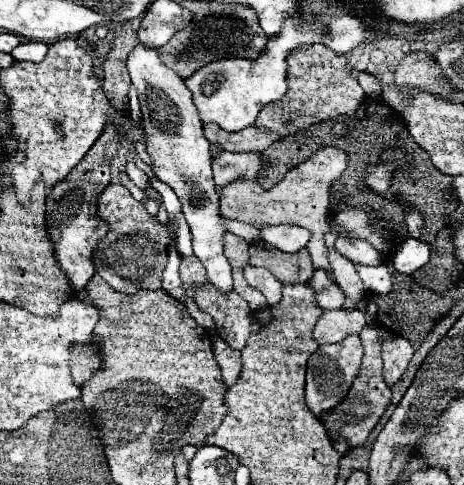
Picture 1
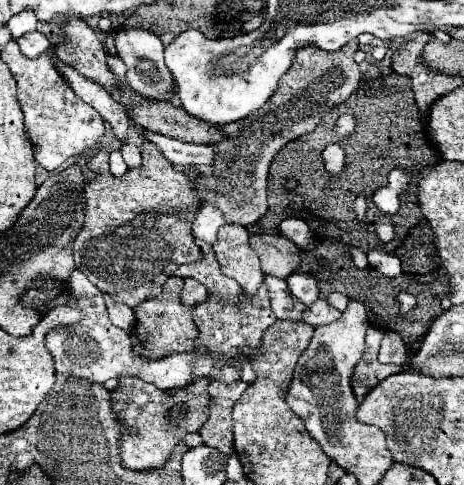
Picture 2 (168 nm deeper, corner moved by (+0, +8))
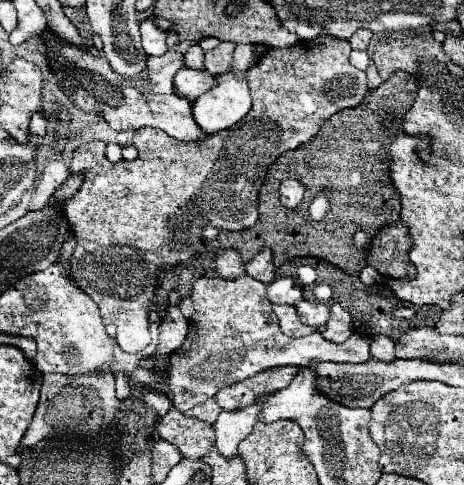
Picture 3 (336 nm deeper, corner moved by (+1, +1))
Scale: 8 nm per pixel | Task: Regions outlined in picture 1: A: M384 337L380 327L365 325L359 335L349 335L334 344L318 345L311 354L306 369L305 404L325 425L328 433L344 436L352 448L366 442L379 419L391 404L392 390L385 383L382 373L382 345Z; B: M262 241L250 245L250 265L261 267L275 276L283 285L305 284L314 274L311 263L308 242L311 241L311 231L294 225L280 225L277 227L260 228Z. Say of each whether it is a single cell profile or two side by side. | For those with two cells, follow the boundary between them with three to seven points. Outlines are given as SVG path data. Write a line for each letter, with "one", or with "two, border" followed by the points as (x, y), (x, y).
A: two, border (359, 335), (363, 347), (359, 372), (342, 402), (321, 419)
B: two, border (262, 241), (288, 253), (297, 251), (302, 247), (307, 247)

